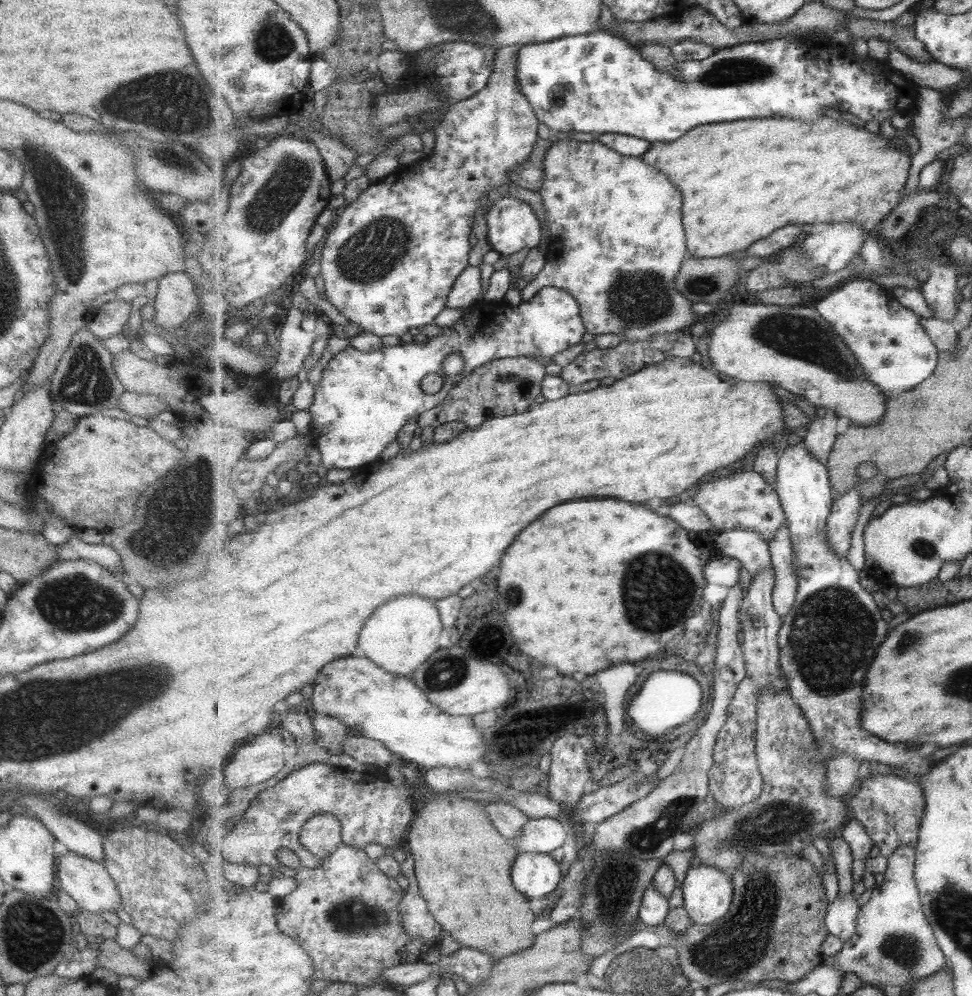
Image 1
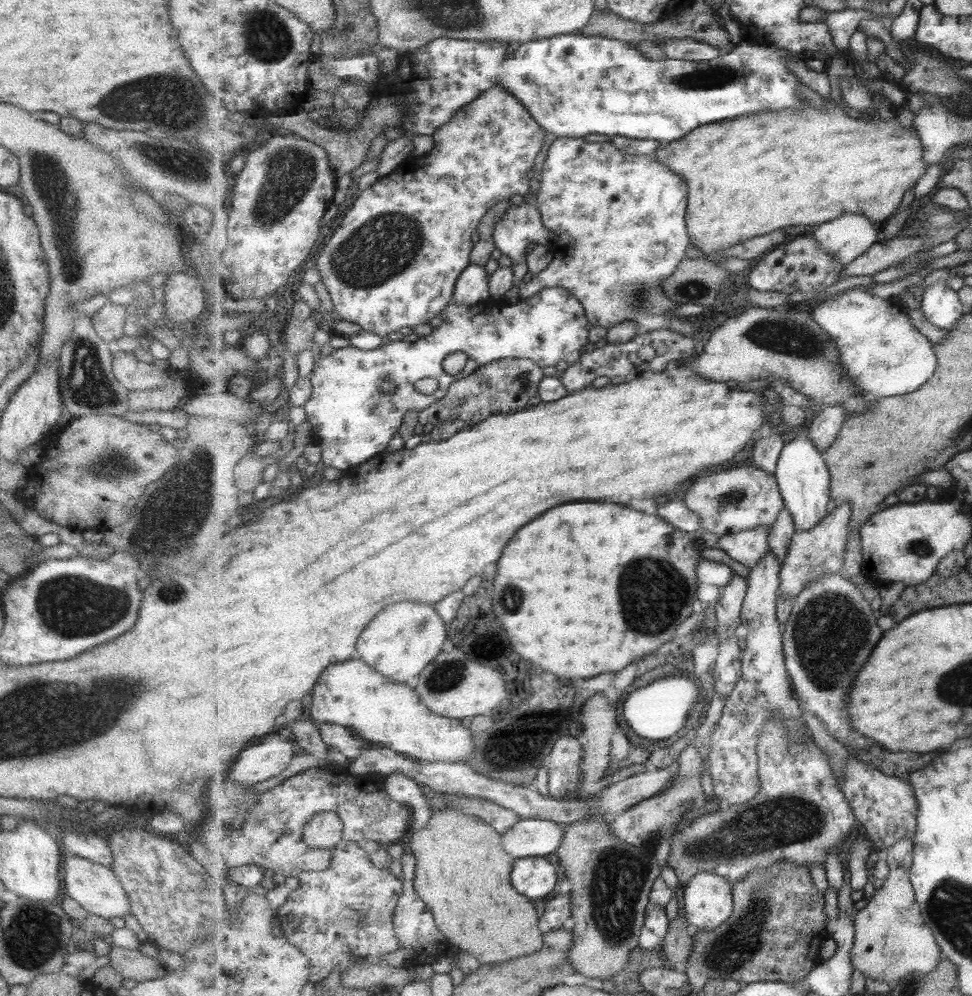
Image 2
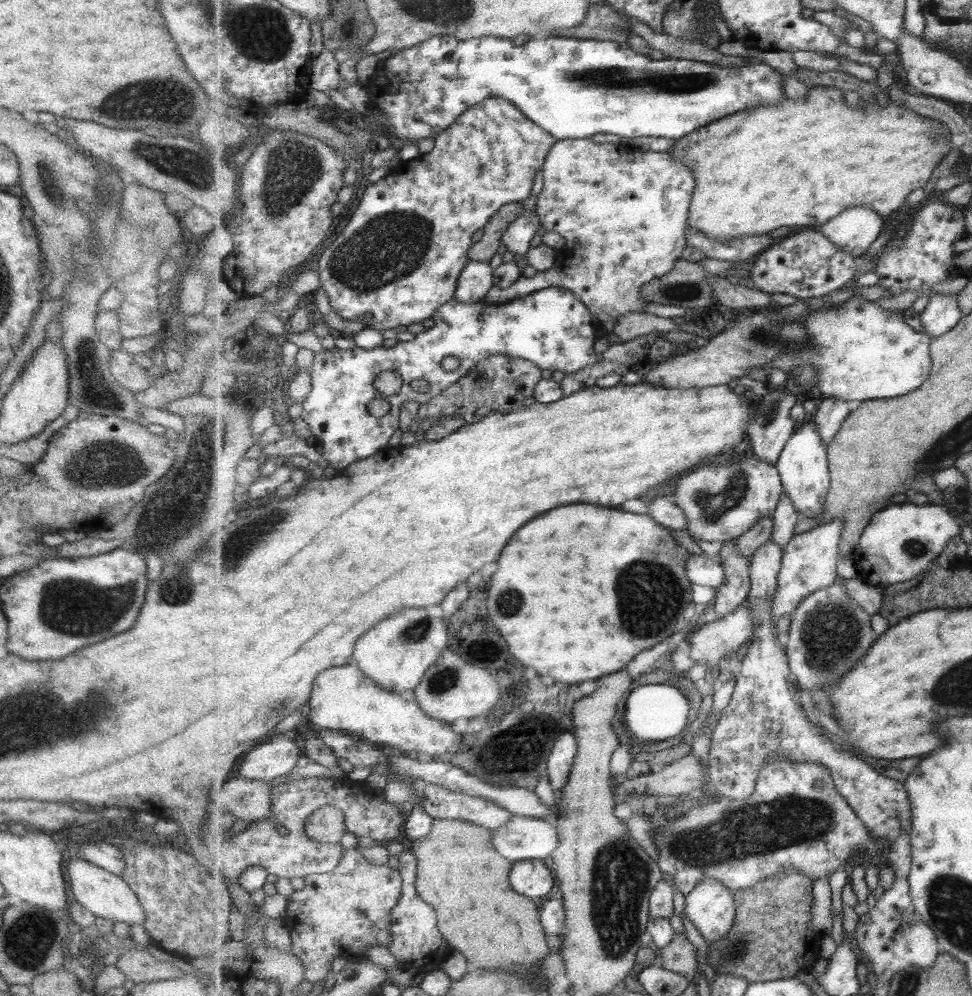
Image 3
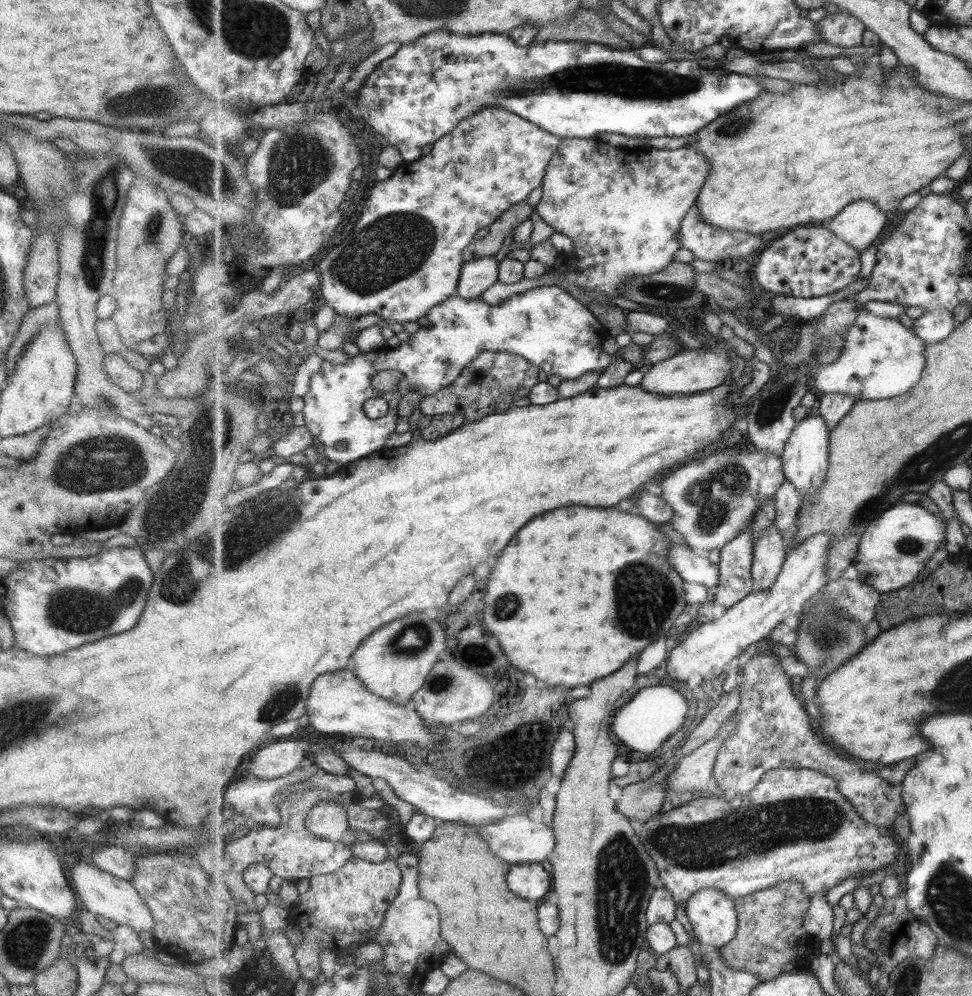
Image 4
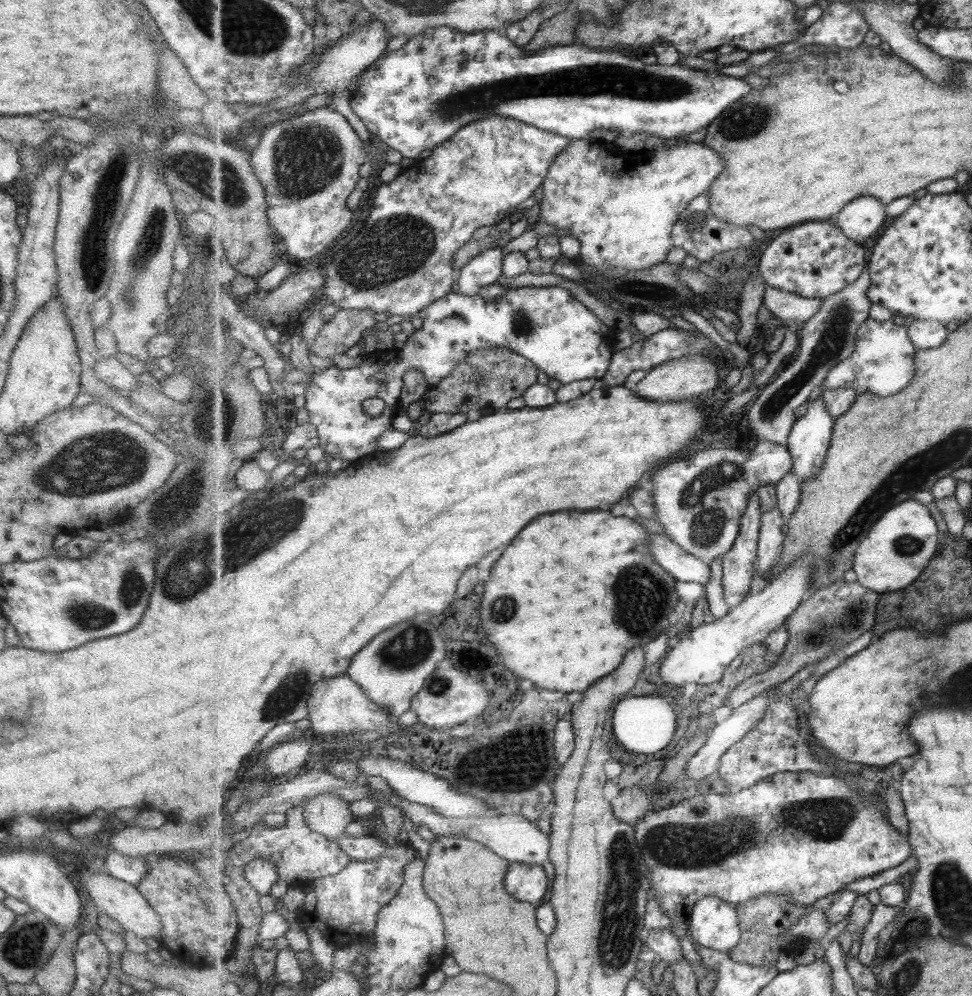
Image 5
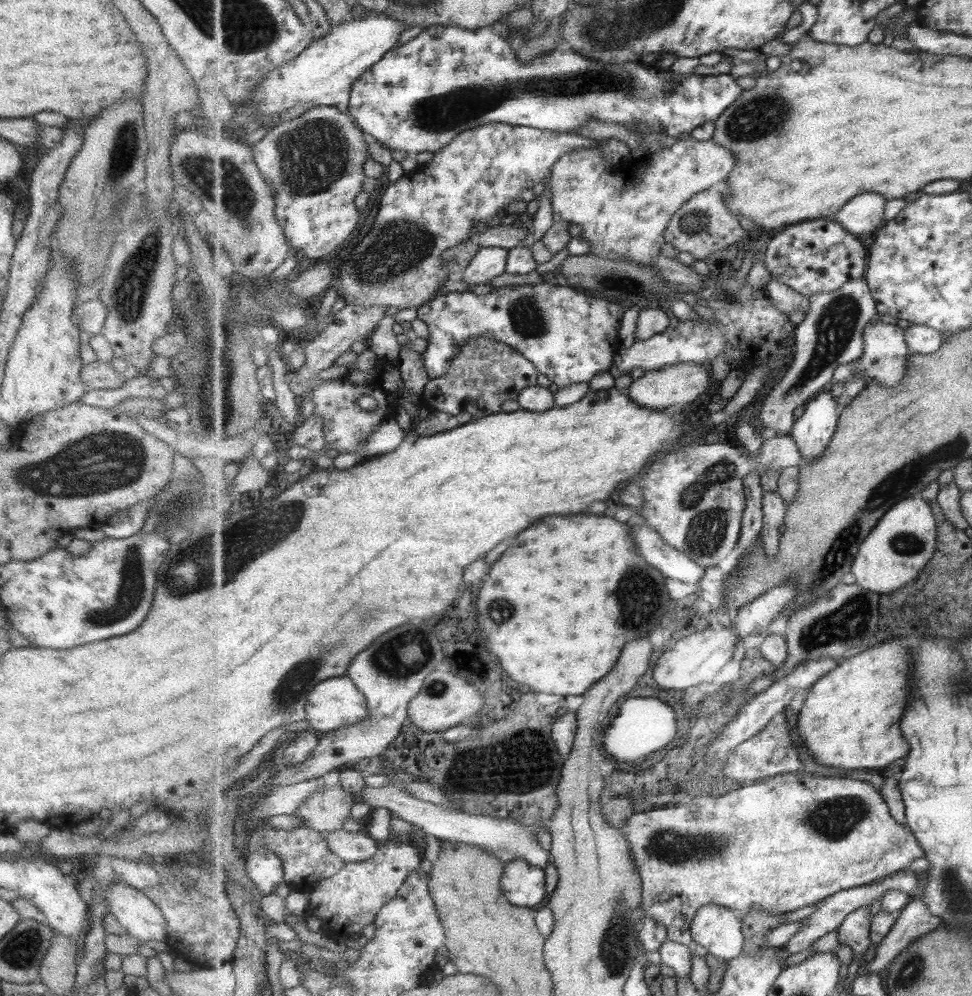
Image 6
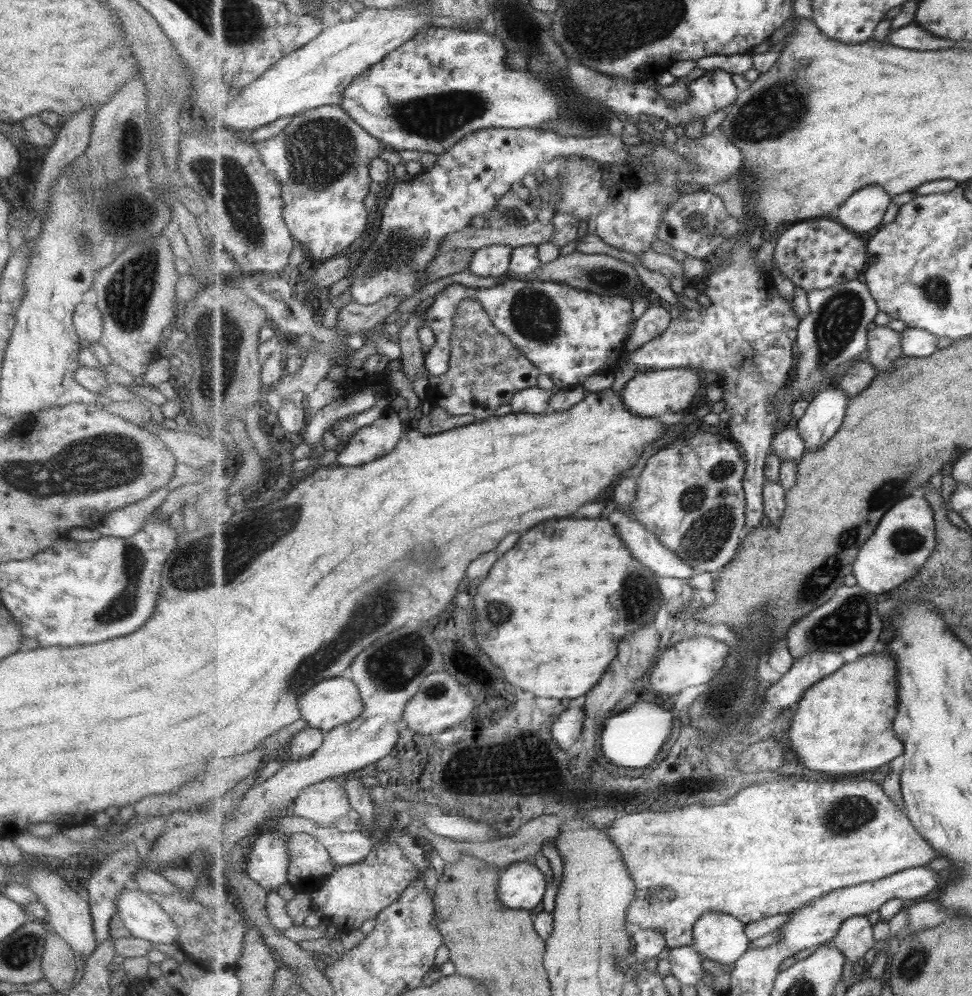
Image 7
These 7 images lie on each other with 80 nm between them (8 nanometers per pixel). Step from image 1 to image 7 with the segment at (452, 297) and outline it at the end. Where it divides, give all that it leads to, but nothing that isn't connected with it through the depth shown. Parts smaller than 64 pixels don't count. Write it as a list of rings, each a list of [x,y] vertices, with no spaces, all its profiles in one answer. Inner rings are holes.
[[[492,245],[475,252],[468,270],[477,276],[503,276],[509,274],[513,260],[513,247]]]

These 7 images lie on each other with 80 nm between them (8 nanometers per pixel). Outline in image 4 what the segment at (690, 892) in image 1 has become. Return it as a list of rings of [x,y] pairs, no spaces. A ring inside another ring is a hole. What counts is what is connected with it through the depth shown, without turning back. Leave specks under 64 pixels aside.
[[[717,887],[698,890],[686,902],[686,914],[699,942],[717,949],[738,933],[736,900]]]

